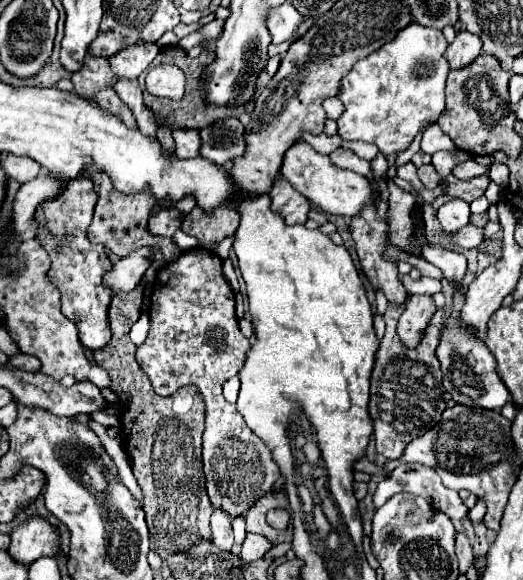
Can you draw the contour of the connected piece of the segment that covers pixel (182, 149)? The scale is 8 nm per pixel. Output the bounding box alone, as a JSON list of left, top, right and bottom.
[174,129,200,157]

